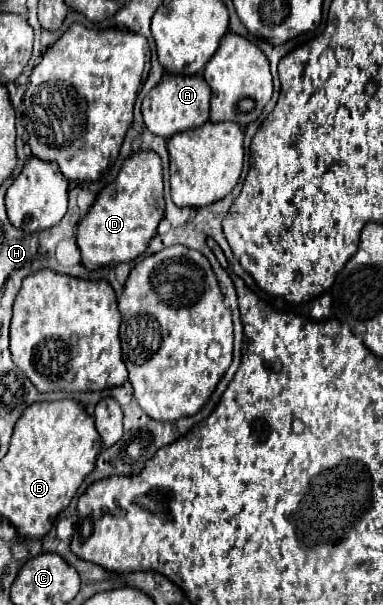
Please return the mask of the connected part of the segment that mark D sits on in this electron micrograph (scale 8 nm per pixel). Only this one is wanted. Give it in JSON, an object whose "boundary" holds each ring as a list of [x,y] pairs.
{"boundary":[[[137,151],[123,161],[123,167],[113,183],[109,183],[91,205],[89,213],[77,227],[77,245],[81,249],[81,263],[87,269],[101,265],[117,265],[135,261],[145,253],[149,241],[157,235],[157,225],[165,215],[163,203],[163,173],[161,159],[153,151]]]}

